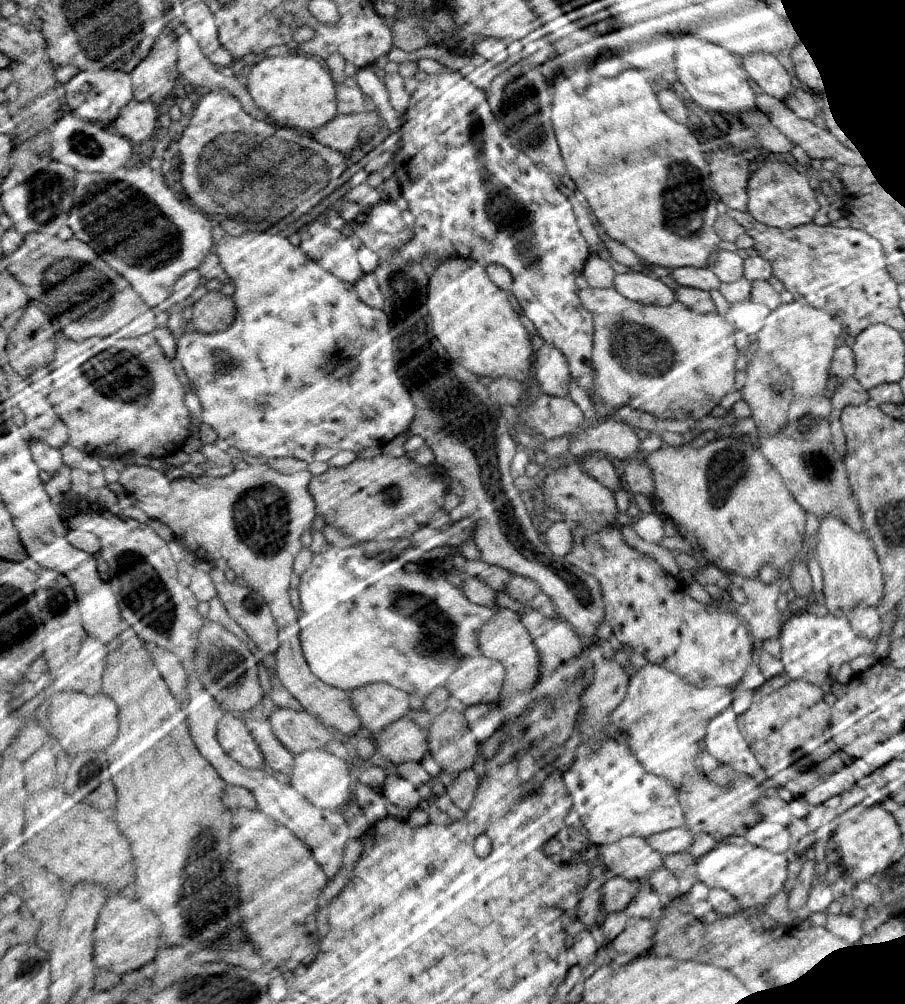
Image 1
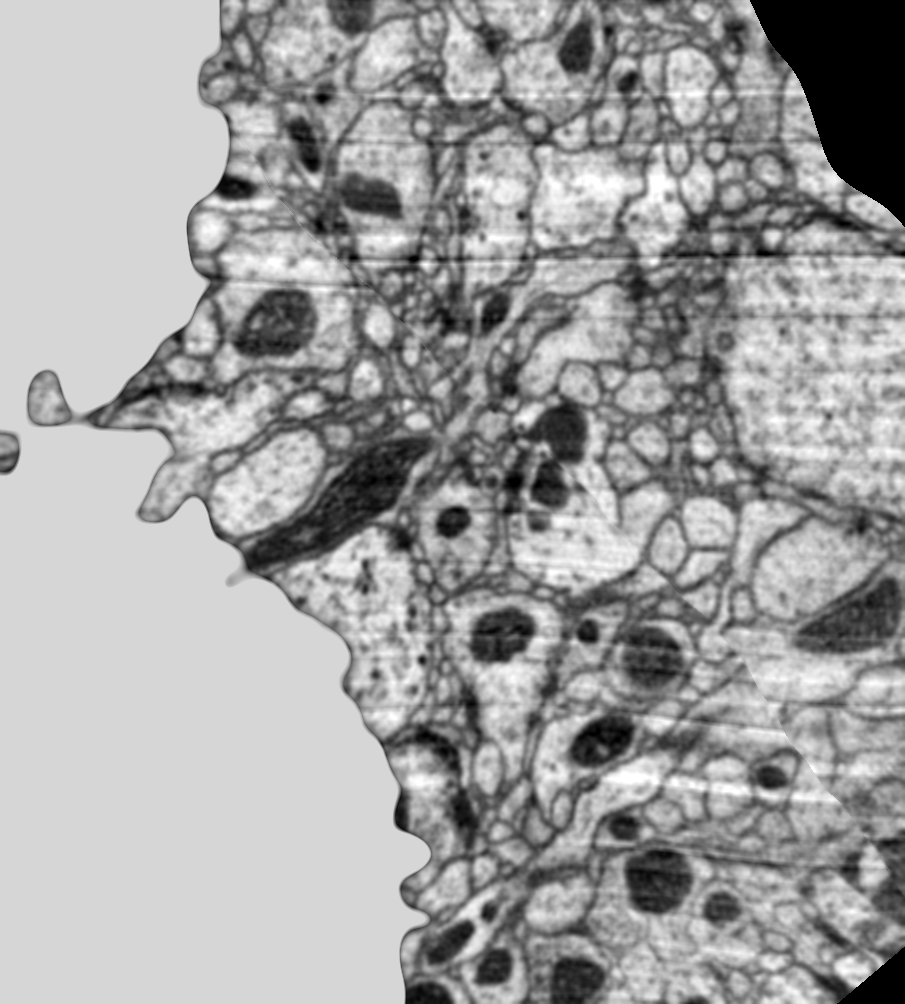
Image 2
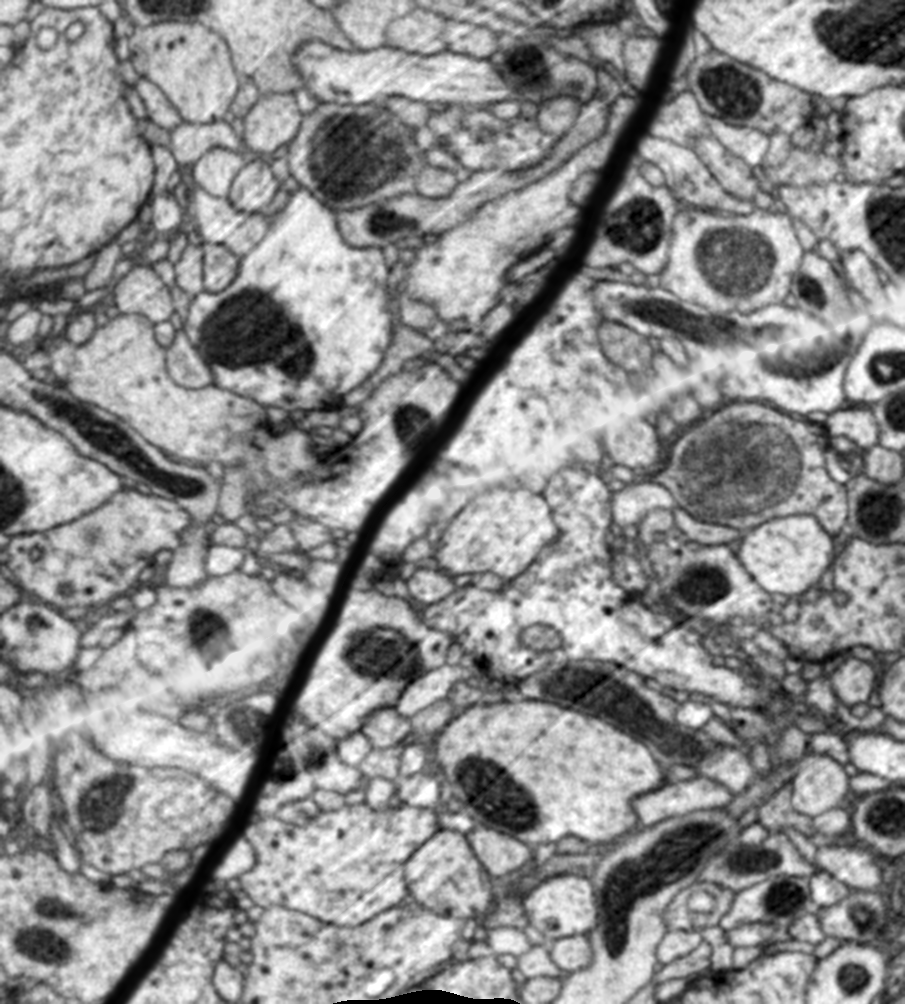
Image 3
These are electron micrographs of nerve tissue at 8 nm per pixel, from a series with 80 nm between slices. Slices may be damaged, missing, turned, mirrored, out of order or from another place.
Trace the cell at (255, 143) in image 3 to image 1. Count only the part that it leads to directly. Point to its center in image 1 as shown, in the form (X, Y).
(233, 737)

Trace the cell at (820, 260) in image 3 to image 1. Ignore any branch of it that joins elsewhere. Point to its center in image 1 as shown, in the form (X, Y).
(36, 195)

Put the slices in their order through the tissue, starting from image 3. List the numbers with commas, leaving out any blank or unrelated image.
3, 2, 1

